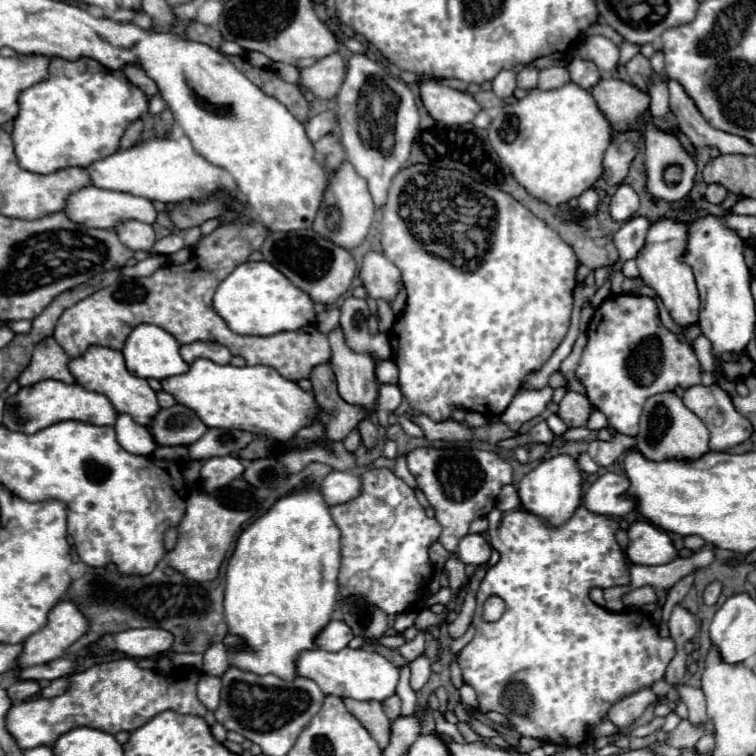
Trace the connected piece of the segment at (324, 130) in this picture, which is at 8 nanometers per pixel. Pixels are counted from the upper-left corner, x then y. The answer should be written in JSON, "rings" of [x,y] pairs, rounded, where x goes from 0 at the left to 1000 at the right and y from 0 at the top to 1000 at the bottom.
{"rings":[[[439,146],[423,148],[421,153],[415,153],[415,156],[410,156],[405,161],[405,177],[407,177],[407,183],[413,188],[423,185],[429,177],[434,177],[434,175],[439,175],[444,169],[447,169],[447,156],[444,156],[444,151]]]}

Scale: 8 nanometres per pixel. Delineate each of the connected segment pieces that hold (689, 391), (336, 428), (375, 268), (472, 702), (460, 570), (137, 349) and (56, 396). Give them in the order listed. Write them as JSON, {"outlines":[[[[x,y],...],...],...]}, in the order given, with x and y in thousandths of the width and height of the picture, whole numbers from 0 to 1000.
{"outlines":[[[[923,508],[923,511],[918,511],[918,513],[907,513],[902,529],[905,529],[905,534],[907,534],[923,553],[931,556],[934,566],[939,569],[939,595],[944,595],[944,598],[966,595],[968,590],[989,582],[992,574],[997,571],[992,556],[974,545],[968,529],[963,526],[963,521],[960,521],[950,508],[939,508],[939,511]]],[[[437,481],[418,484],[413,497],[413,519],[421,542],[431,550],[431,582],[455,582],[460,571],[466,571],[474,558],[481,553],[481,542],[476,537],[458,534],[447,516],[444,516],[444,500],[437,487]]],[[[484,333],[474,365],[489,394],[519,399],[532,378],[529,357],[505,333]]],[[[611,905],[611,910],[608,910],[608,923],[611,923],[611,929],[614,931],[619,931],[622,937],[630,937],[630,915],[627,915],[627,910],[622,910],[622,905]]],[[[595,741],[595,743],[590,743],[590,749],[587,749],[587,757],[593,759],[593,765],[595,765],[595,778],[598,778],[598,783],[603,783],[611,772],[614,772],[614,746],[611,743],[603,743],[603,741]]],[[[183,429],[167,447],[159,466],[164,471],[169,492],[177,497],[185,497],[185,500],[214,503],[222,497],[243,495],[249,489],[249,481],[238,471],[238,455],[230,450],[230,444],[225,444],[220,437],[214,437],[204,429]]],[[[56,503],[45,511],[26,513],[24,521],[8,526],[8,550],[3,561],[16,571],[45,574],[82,556],[106,556],[124,563],[151,563],[153,542],[146,529],[130,519],[119,519],[103,508],[85,508],[77,503]]]]}

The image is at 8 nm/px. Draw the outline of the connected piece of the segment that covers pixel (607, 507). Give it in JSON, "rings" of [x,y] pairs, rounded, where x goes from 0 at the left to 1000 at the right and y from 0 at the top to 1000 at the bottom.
{"rings":[[[802,624],[772,653],[770,669],[794,683],[825,683],[841,672],[841,661],[825,656],[833,638],[825,627]]]}

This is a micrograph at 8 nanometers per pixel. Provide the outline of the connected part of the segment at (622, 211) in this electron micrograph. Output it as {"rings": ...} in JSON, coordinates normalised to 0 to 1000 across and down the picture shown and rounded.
{"rings":[[[820,243],[807,265],[807,286],[817,294],[828,294],[844,280],[844,272],[847,272],[844,257],[833,246]]]}

